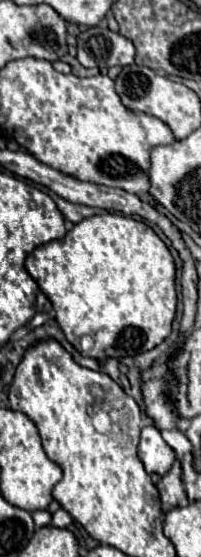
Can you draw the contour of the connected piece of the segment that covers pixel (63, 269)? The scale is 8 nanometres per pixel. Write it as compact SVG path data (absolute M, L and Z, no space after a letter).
M103 212L103 214L97 214L97 216L91 216L91 218L85 218L83 222L75 224L73 230L67 232L65 238L61 240L53 240L49 244L43 244L43 246L37 246L25 260L25 268L27 272L31 274L31 278L39 284L41 292L51 300L53 304L53 310L55 310L55 320L57 324L61 326L65 338L79 350L79 340L81 336L85 334L91 334L93 340L95 340L95 348L89 352L91 358L99 360L99 362L105 362L107 358L123 358L123 356L137 356L141 352L147 352L155 346L159 346L169 334L171 334L171 322L175 318L175 306L177 306L177 290L175 290L175 262L173 262L173 256L171 252L167 250L165 242L141 220L133 220L133 218L125 218L121 214L111 214L111 212Z

